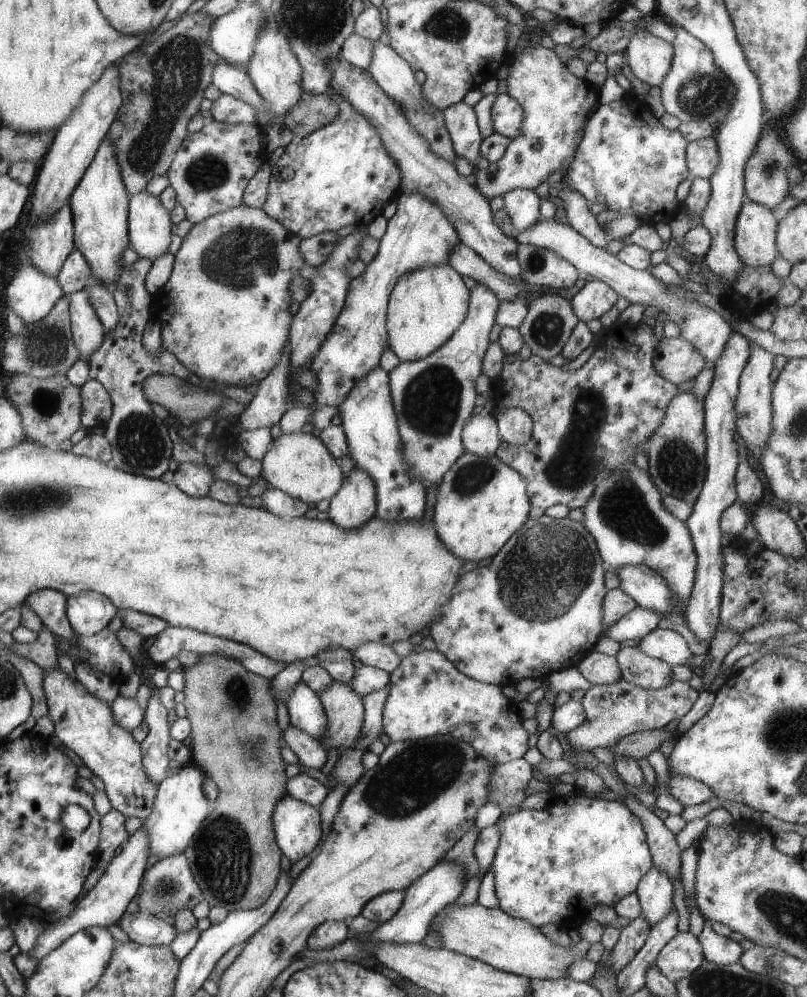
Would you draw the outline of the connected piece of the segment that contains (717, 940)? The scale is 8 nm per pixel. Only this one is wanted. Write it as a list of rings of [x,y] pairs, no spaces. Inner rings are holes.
[[[709,926],[701,930],[697,940],[700,942],[704,960],[717,966],[737,963],[742,953],[739,942],[716,935]]]

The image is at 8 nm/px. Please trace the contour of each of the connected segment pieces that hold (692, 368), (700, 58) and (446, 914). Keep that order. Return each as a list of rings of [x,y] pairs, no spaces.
[[[664,336],[654,348],[652,363],[656,371],[674,385],[694,379],[707,366],[704,356],[690,342]]]
[[[655,13],[675,32],[672,41],[672,61],[665,78],[658,86],[664,112],[675,116],[681,123],[705,121],[713,127],[719,125],[730,111],[736,88],[733,83],[714,65],[711,51],[694,36],[669,17]]]
[[[477,902],[462,906],[446,904],[432,916],[429,930],[435,930],[444,949],[484,962],[506,973],[539,980],[565,976],[569,964],[582,960],[590,947],[587,941],[574,937],[569,947],[557,946],[526,920],[506,915],[499,907],[488,909]]]

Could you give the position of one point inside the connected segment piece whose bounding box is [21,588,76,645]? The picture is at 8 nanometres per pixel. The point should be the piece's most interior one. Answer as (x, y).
(48, 604)

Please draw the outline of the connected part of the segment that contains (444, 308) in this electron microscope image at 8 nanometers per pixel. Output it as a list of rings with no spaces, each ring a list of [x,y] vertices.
[[[450,265],[424,266],[400,276],[386,304],[386,346],[403,361],[416,361],[437,350],[465,318],[470,291]]]

